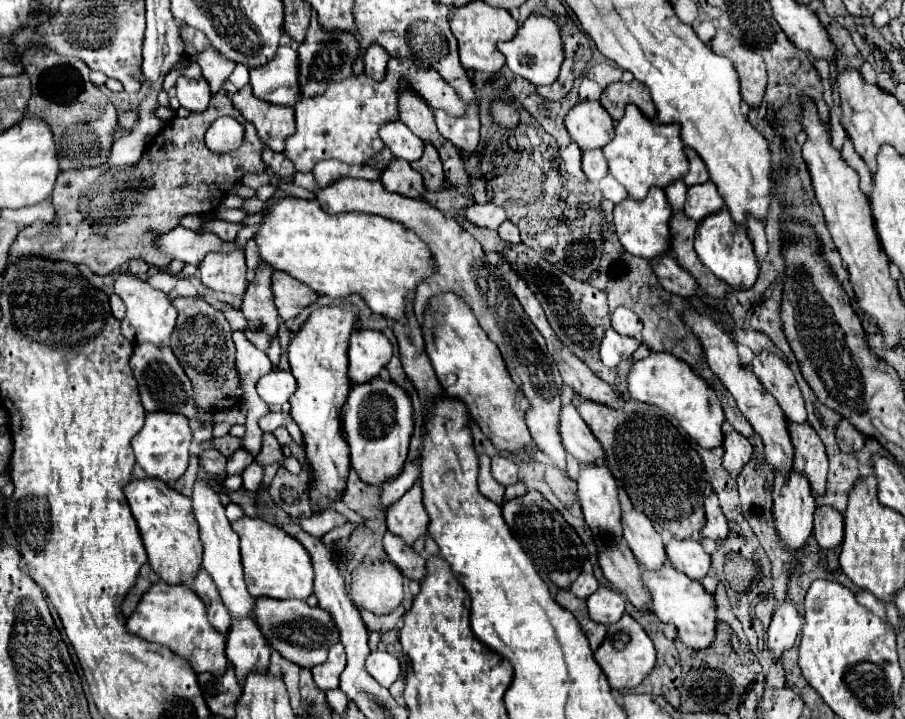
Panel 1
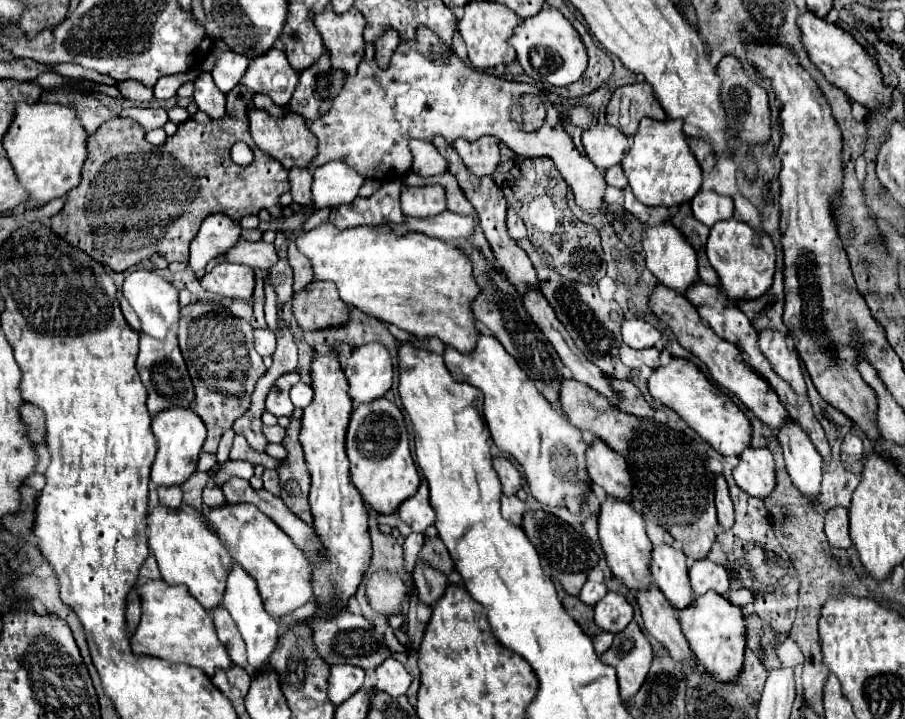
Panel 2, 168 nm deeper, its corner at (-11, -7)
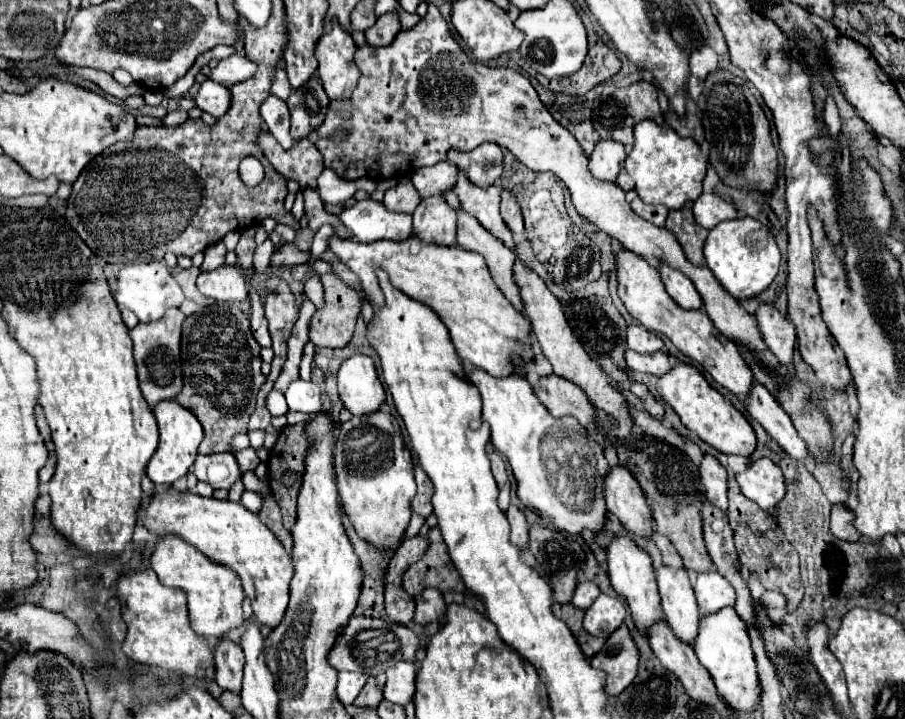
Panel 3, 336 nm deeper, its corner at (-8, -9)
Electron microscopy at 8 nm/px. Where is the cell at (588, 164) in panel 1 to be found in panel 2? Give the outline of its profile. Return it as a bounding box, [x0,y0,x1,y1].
[604,165,628,189]

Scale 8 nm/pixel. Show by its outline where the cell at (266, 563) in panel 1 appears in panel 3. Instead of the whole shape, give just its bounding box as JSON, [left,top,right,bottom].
[143,491,293,627]

